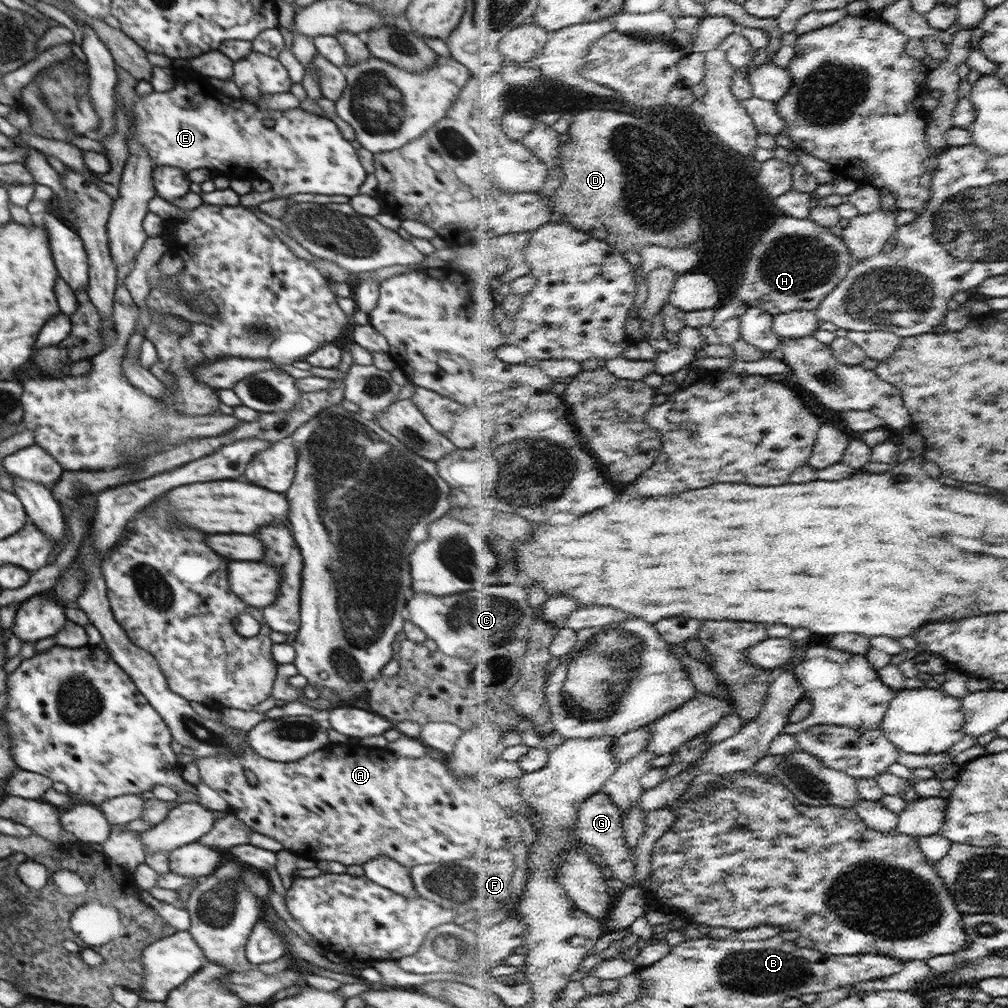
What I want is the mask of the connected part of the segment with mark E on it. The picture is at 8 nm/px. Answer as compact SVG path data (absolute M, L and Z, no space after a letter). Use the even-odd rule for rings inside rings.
M252 51L248 56L241 58L239 61L233 61L233 76L231 81L236 84L236 87L241 91L239 99L230 99L228 97L222 98L214 93L213 89L207 85L208 78L196 70L188 70L190 74L178 74L176 79L176 86L173 90L168 92L155 92L140 98L136 101L134 106L134 115L136 115L136 139L144 145L144 149L148 151L148 155L152 157L154 166L164 165L165 167L176 167L182 169L186 174L196 168L208 168L220 171L223 176L230 176L230 179L242 180L251 179L253 177L260 178L260 180L267 180L271 184L271 189L276 196L294 196L294 194L326 194L326 196L354 196L359 194L360 186L362 186L368 172L360 162L356 143L352 143L342 137L342 133L336 124L329 119L329 117L320 117L300 109L300 107L291 108L285 111L270 111L266 107L260 107L260 98L272 94L283 94L290 92L293 81L289 78L288 70L278 61L277 58L272 58L267 54ZM264 120L272 120L272 127L268 128L268 124L264 124Z

